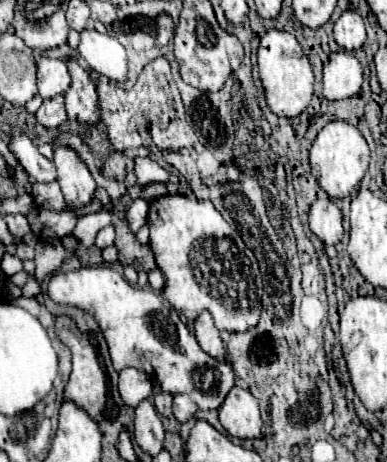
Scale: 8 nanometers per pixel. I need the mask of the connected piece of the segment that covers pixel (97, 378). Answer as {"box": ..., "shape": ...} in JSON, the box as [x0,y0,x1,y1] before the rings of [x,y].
{"box":[56,316,106,420],"shape":[[[56,316],[56,334],[72,352],[72,374],[70,374],[70,380],[66,384],[66,390],[64,390],[64,398],[72,400],[76,406],[82,406],[84,410],[90,410],[90,414],[94,414],[94,418],[100,420],[102,408],[106,404],[106,374],[100,368],[98,354],[96,354],[94,346],[76,328],[76,324],[70,316]]]}

